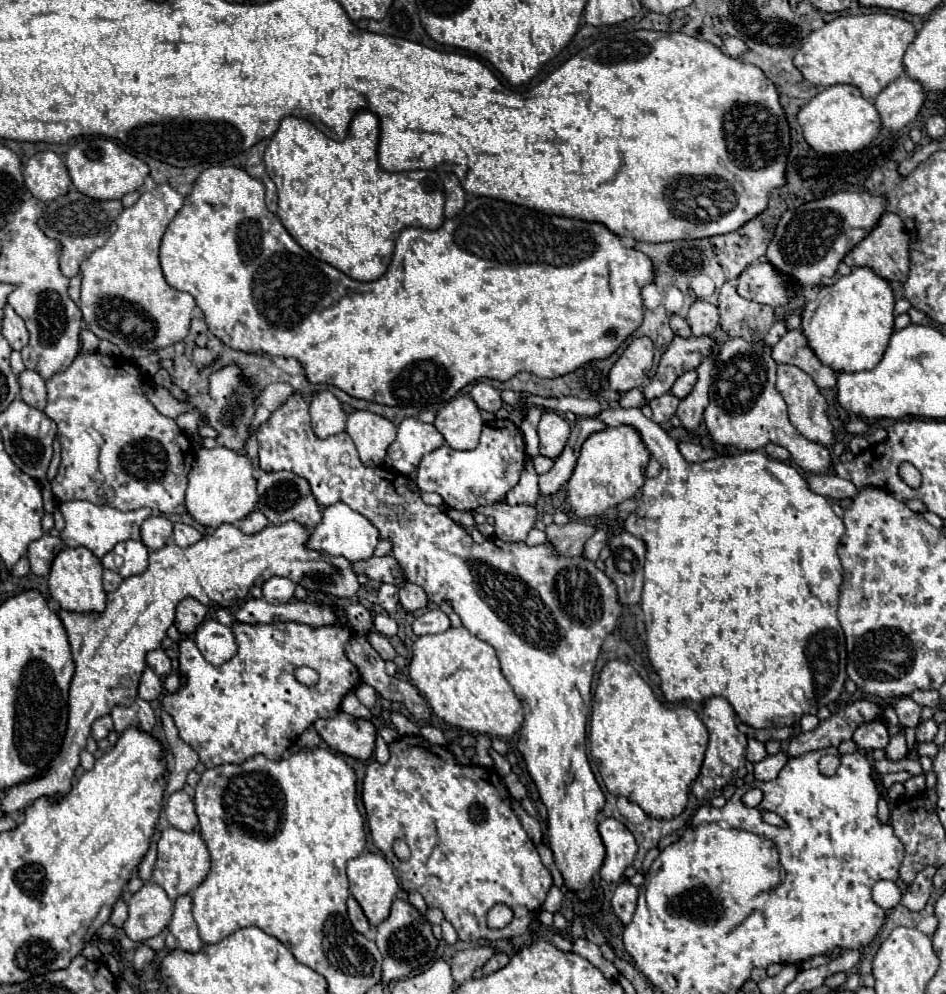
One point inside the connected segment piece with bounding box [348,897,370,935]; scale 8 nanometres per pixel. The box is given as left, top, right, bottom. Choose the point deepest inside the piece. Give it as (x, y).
(357, 918)

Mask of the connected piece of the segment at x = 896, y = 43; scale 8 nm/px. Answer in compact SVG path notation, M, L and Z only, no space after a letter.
M888 13L842 15L804 39L794 57L794 65L802 77L816 87L848 83L858 87L864 99L874 101L888 83L904 73L902 57L914 37L916 29L912 23Z

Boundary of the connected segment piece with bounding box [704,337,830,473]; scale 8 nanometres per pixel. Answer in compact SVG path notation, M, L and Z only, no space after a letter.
M730 337L720 345L714 359L710 405L704 411L704 423L712 439L720 445L732 445L738 451L758 451L766 443L776 443L790 451L794 463L808 473L822 473L830 467L828 447L808 441L788 421L786 403L774 387L776 361L772 359L772 347L766 343L748 343L740 337Z

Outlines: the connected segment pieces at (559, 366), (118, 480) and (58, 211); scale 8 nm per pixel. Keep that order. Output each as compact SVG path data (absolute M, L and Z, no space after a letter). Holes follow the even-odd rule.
M210 167L202 171L202 175L194 183L192 193L186 197L182 209L176 213L176 217L172 219L172 223L168 225L162 237L160 265L168 285L178 291L186 291L194 297L196 305L204 313L208 329L228 347L236 351L244 351L244 353L264 353L264 355L270 355L272 359L294 357L302 363L306 371L306 379L310 383L326 383L326 385L332 383L334 387L342 389L344 393L356 399L366 399L366 401L388 405L388 407L418 407L418 409L422 407L422 409L434 409L434 411L438 411L462 387L466 387L468 383L476 379L508 381L522 369L538 377L552 379L552 377L560 377L578 369L582 363L610 357L618 349L618 345L642 323L644 305L640 299L640 287L652 281L650 259L646 259L646 255L642 255L640 251L626 249L620 243L620 237L608 231L600 223L586 223L586 221L556 217L556 215L550 217L550 215L544 215L544 213L520 207L520 205L512 205L500 199L474 197L466 203L466 207L454 219L446 219L444 225L436 231L426 231L420 227L406 227L396 239L396 247L394 247L394 255L392 255L388 271L376 281L358 283L350 279L348 275L344 275L342 271L338 271L336 267L324 261L318 261L308 251L304 251L290 237L290 233L284 229L280 219L266 209L264 185L258 179L252 179L246 171L236 169L236 167ZM272 265L278 265L280 269L284 269L282 277L278 277L280 279L278 289L270 289L270 281L262 279L264 273Z
M84 353L74 363L46 381L48 403L44 413L58 425L58 441L62 445L62 465L52 481L52 493L58 501L86 499L96 505L108 505L120 511L150 507L164 515L186 513L184 491L186 477L192 469L192 443L180 431L174 419L164 417L144 397L138 365L122 357L106 357L102 353Z
M72 189L64 197L46 203L46 211L38 219L38 227L44 231L46 237L56 239L62 243L60 255L60 271L66 277L74 277L80 269L80 263L90 257L90 253L102 247L116 227L116 217L122 213L122 201L96 201L80 191Z

